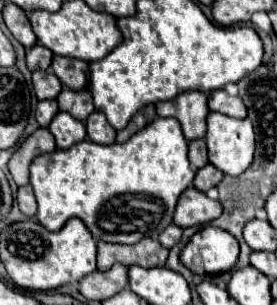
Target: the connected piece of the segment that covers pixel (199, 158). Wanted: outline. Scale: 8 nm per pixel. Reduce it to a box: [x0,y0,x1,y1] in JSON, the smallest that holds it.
[189,139,209,169]

